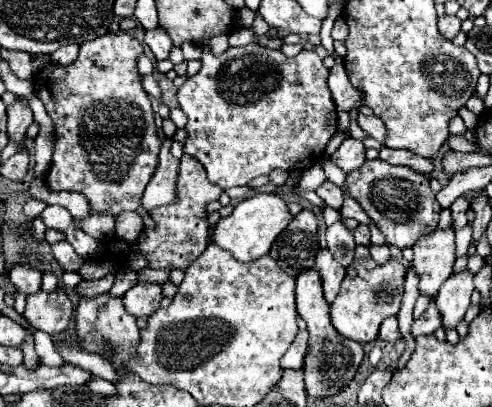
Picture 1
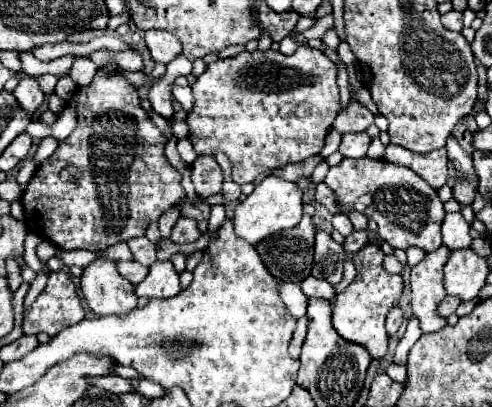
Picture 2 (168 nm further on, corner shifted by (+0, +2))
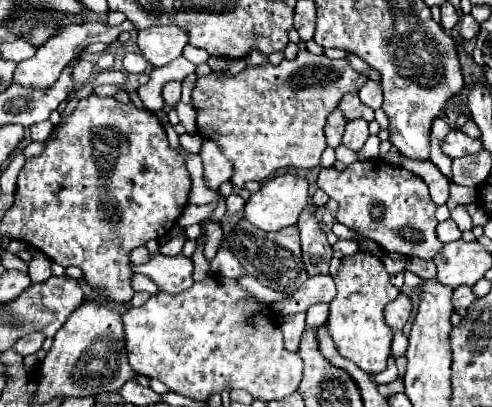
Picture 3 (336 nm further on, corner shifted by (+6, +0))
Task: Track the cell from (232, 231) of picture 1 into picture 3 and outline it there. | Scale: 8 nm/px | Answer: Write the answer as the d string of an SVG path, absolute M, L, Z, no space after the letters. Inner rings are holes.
M286 172L286 174L278 174L270 180L266 180L262 184L262 188L258 192L254 192L246 206L244 206L244 216L250 224L266 230L266 232L274 232L280 230L284 226L296 224L300 212L308 206L308 180L302 174L296 172Z

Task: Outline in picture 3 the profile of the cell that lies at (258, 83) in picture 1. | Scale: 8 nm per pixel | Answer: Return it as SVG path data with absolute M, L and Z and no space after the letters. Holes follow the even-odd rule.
M300 50L296 60L282 64L244 68L234 78L216 80L216 72L198 78L192 92L198 112L198 132L216 140L234 164L232 184L242 188L248 180L266 180L280 168L316 168L326 150L326 116L338 106L344 94L358 92L368 82L366 72L358 72L346 60L330 60Z

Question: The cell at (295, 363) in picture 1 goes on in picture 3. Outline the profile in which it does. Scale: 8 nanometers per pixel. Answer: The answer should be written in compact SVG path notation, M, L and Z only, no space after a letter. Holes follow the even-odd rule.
M290 314L290 316L282 316L280 318L280 328L284 334L284 348L296 352L300 346L300 338L304 334L304 320L306 314Z

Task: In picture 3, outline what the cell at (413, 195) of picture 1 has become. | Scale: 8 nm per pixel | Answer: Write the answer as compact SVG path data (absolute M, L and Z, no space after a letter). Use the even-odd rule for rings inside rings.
M384 160L354 162L344 172L324 168L318 188L338 202L336 220L340 224L374 240L384 252L432 260L442 250L442 242L436 238L436 204L430 200L426 182L412 172Z

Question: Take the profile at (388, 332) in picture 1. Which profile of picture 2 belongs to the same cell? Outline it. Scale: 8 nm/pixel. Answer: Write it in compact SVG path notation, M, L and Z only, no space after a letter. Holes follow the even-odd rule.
M396 306L396 308L390 310L390 314L388 314L388 318L386 318L386 330L388 330L388 334L394 336L394 334L398 332L400 324L402 324L402 310Z

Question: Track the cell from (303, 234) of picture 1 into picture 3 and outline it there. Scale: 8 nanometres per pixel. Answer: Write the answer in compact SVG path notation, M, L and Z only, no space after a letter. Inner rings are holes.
M240 220L226 234L226 244L228 244L230 252L242 264L246 274L254 276L258 282L262 282L264 286L268 286L276 292L292 294L308 278L304 262L302 262L302 254L300 254L300 234L298 234L298 228L294 228L294 226L282 228L278 232L262 232L260 228L246 224L246 220Z

